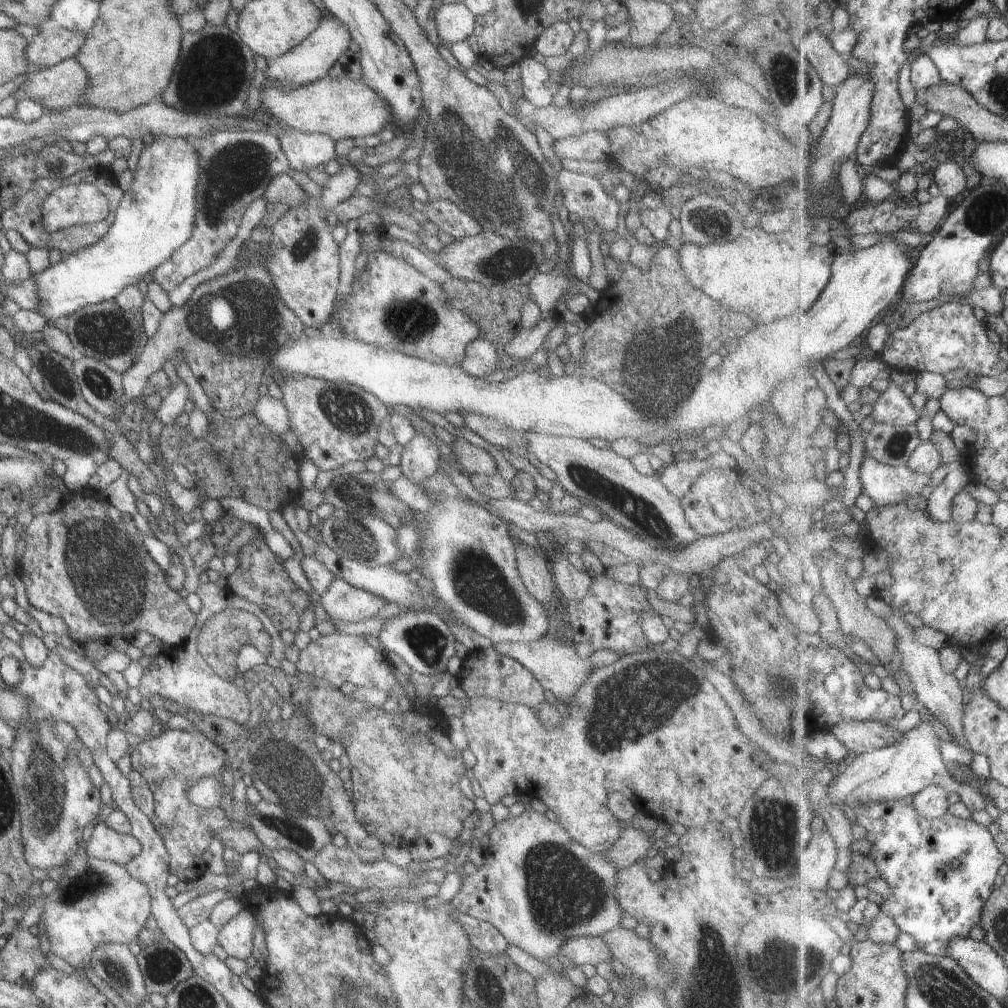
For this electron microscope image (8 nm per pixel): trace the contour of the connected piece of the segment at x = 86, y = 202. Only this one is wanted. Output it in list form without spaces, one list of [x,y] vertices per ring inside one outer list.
[[[71,184],[53,190],[40,205],[47,232],[73,225],[93,224],[108,214],[108,204],[93,184]]]

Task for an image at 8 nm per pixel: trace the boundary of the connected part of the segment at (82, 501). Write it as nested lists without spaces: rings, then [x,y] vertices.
[[[72,491],[71,493],[69,498],[61,498],[58,509],[48,512],[47,514],[36,514],[29,524],[23,525],[22,531],[16,534],[18,538],[25,541],[23,556],[21,556],[21,560],[18,561],[17,576],[25,586],[25,596],[27,596],[29,605],[52,617],[60,618],[67,627],[67,636],[69,636],[72,642],[75,641],[82,645],[95,640],[105,643],[105,640],[111,640],[111,638],[123,638],[123,640],[131,641],[135,633],[142,631],[149,633],[153,638],[157,638],[157,640],[161,640],[161,643],[166,646],[179,646],[179,644],[182,644],[183,640],[187,638],[189,632],[193,629],[197,616],[191,613],[184,599],[180,598],[177,592],[169,588],[165,583],[163,571],[153,562],[143,547],[141,536],[139,536],[140,532],[135,527],[135,524],[133,524],[131,515],[122,514],[117,508],[110,506],[101,494],[91,494],[89,491]]]

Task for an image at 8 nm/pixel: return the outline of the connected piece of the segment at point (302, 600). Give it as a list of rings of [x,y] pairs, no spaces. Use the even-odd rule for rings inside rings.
[[[256,535],[244,544],[237,552],[238,565],[223,581],[223,585],[235,596],[255,604],[269,621],[275,626],[275,630],[289,629],[292,633],[298,630],[299,616],[309,606],[305,593],[289,579],[283,562],[285,559],[275,556],[267,548],[261,535]]]

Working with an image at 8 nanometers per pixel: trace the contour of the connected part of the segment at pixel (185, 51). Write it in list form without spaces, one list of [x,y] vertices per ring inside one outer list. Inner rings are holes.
[[[205,23],[197,32],[182,31],[180,49],[169,84],[159,102],[183,114],[237,116],[244,108],[255,66],[252,52],[226,25]]]

